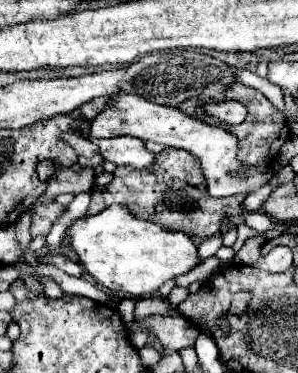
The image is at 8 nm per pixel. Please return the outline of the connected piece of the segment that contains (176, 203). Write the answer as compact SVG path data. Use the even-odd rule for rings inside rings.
M164 148L158 156L158 162L150 170L130 170L130 166L120 166L114 170L114 180L104 188L92 188L90 196L90 214L98 214L110 204L122 204L132 214L142 220L156 222L170 230L182 230L192 238L208 238L220 232L222 220L240 216L240 202L246 198L230 196L230 198L212 198L206 190L206 180L202 178L202 170L198 170L198 160L186 150Z

